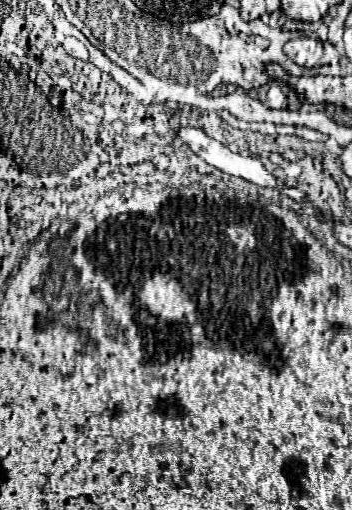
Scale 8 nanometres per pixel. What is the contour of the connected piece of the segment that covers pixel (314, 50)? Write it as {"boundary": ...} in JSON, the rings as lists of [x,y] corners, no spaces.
{"boundary":[[[298,37],[298,39],[290,39],[284,45],[284,53],[300,67],[312,69],[312,67],[320,67],[322,65],[322,55],[324,55],[324,43],[320,39],[312,39],[312,37]]]}

